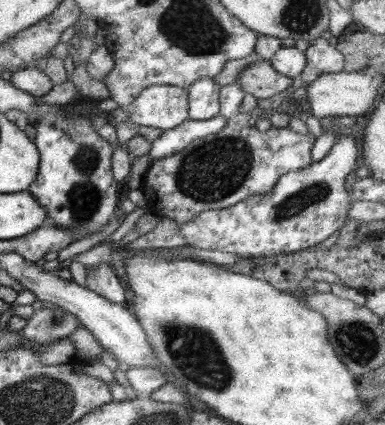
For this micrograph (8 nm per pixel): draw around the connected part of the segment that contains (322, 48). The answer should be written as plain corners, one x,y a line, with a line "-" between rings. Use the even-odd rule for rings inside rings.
317,38
310,42
305,53
306,66
301,72
304,85
323,74
344,71
344,55
336,48
333,41

